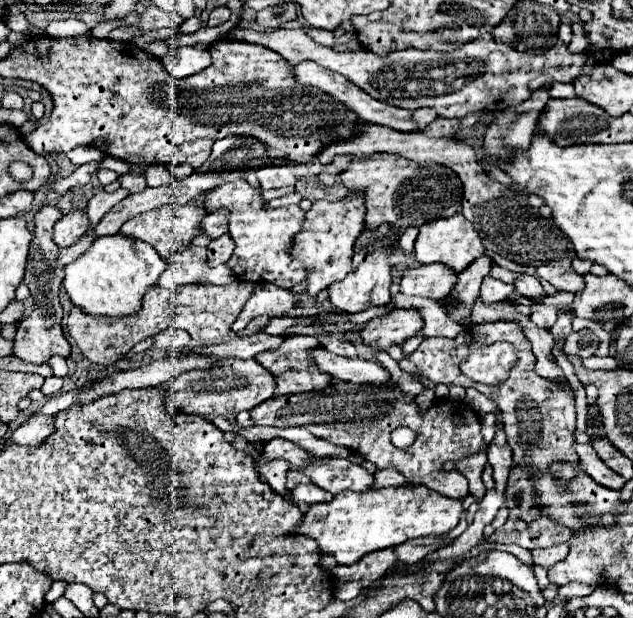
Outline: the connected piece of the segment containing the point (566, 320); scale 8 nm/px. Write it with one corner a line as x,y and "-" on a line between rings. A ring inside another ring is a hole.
570,306
569,312
559,311
557,320
554,326
549,329
549,332
554,338
566,338
572,332
572,318
574,318
574,310

